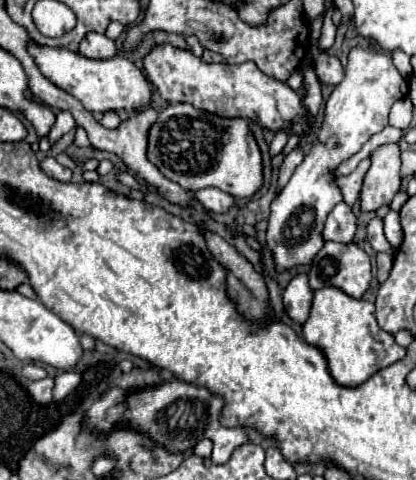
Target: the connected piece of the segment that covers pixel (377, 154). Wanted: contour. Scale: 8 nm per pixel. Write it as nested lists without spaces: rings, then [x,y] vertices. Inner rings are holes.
[[[387,143],[371,151],[369,155],[371,167],[363,181],[361,191],[361,211],[377,211],[381,205],[391,203],[395,193],[399,191],[399,145]]]

